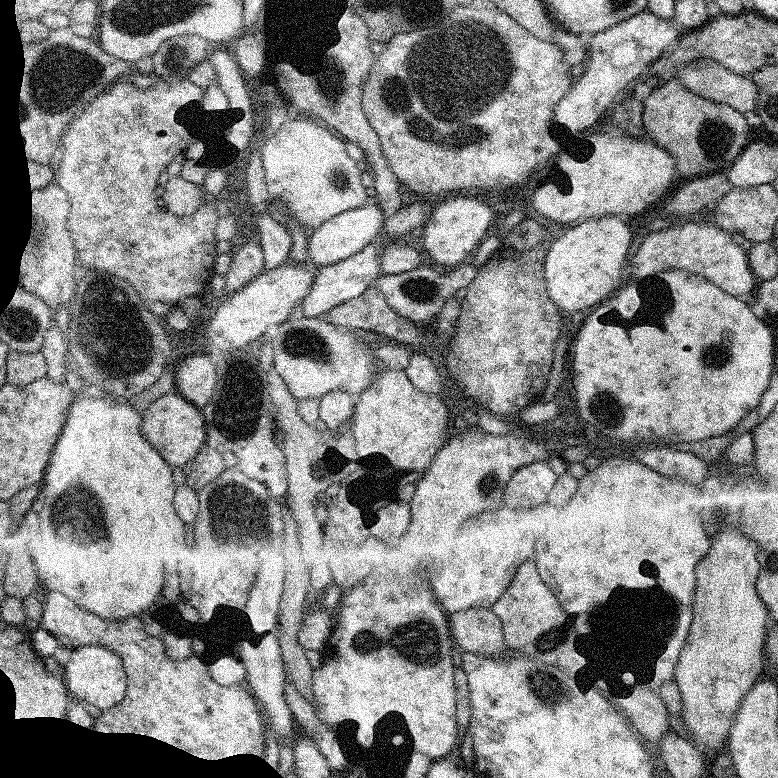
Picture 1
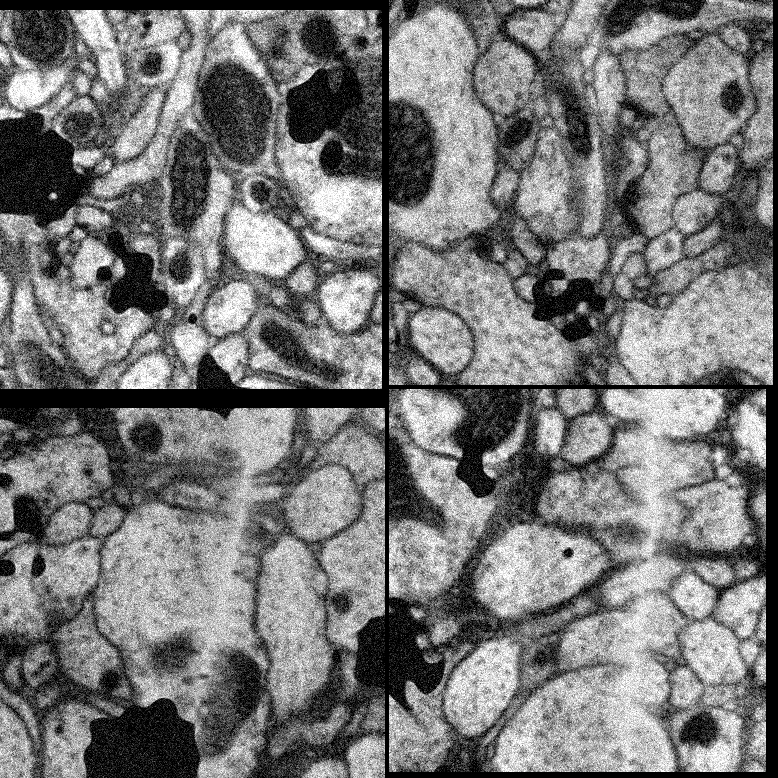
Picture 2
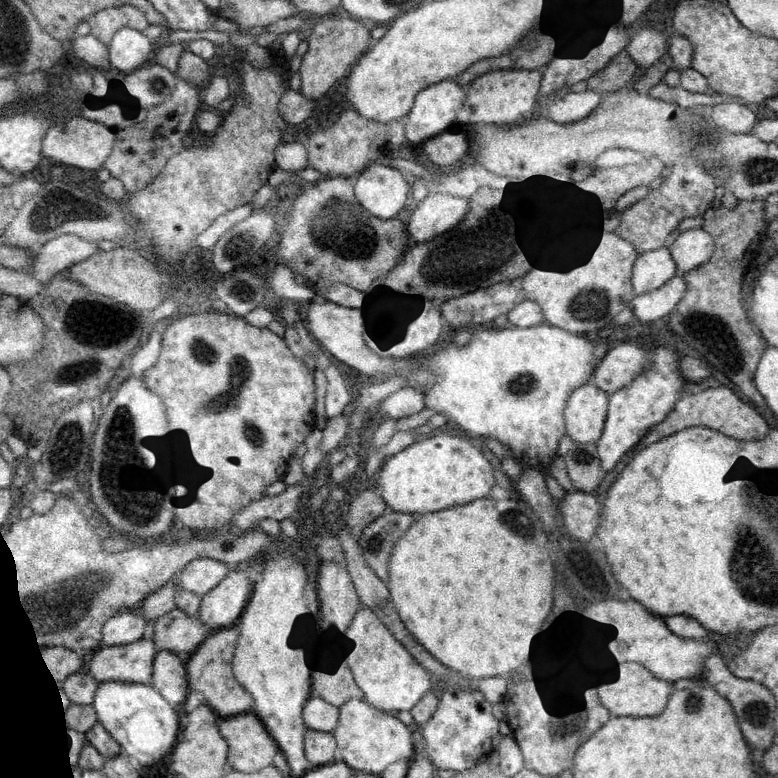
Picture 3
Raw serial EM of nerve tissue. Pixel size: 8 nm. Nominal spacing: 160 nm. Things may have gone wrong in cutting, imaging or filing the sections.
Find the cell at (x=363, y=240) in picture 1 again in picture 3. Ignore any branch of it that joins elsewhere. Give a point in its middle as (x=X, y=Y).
(x=384, y=190)

